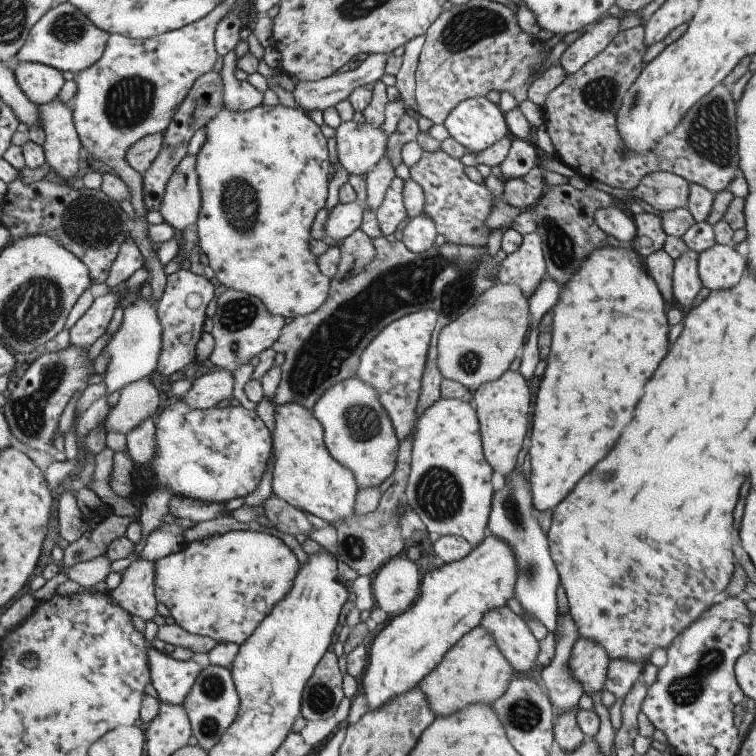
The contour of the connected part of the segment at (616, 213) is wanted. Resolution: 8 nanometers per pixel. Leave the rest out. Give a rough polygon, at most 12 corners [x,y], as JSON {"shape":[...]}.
{"shape":[[614,203],[595,210],[595,221],[606,235],[630,244],[635,222]]}

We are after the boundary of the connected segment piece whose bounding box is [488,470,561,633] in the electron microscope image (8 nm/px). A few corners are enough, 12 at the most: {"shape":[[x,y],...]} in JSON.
{"shape":[[522,472],[493,496],[488,528],[514,551],[516,599],[549,632],[559,572]]}

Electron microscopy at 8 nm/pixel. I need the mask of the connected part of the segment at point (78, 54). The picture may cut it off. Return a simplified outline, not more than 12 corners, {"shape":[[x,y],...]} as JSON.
{"shape":[[67,1],[31,28],[20,63],[76,75],[102,56],[109,32]]}

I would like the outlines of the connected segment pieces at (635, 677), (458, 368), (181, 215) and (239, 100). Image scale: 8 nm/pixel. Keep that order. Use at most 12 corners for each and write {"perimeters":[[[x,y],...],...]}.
{"perimeters":[[[609,659],[605,689],[624,698],[644,664]],[[496,283],[439,334],[437,367],[472,393],[523,353],[516,283]],[[195,156],[173,170],[159,210],[175,231],[201,207]],[[236,55],[223,56],[224,106],[247,111],[263,103],[263,92],[233,74]]]}

